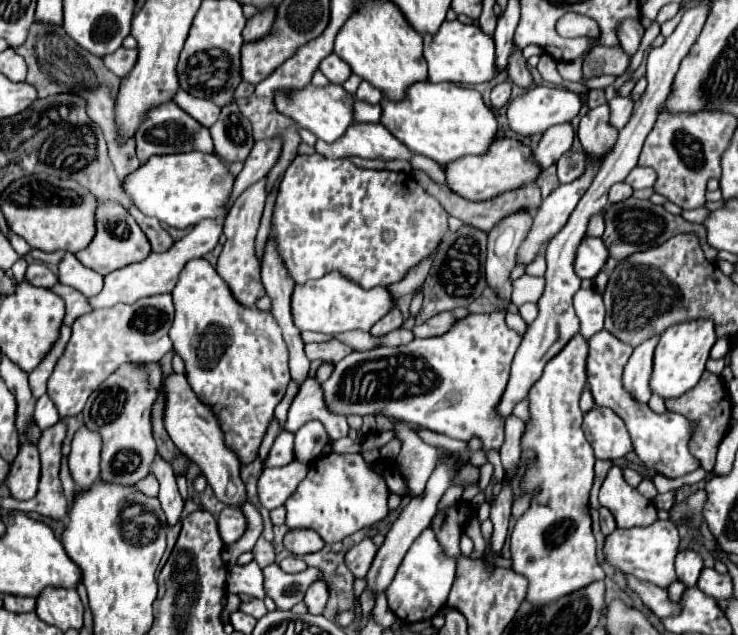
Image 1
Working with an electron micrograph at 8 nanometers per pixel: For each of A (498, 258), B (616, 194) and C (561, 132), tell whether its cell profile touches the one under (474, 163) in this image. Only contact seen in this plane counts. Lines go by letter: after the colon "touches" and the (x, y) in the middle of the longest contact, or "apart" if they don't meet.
A: apart
B: apart
C: touches (535, 159)

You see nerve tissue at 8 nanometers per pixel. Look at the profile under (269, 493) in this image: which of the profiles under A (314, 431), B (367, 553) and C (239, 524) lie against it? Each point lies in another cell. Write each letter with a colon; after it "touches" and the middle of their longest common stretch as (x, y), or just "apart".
A: touches (301, 461)
B: apart
C: apart

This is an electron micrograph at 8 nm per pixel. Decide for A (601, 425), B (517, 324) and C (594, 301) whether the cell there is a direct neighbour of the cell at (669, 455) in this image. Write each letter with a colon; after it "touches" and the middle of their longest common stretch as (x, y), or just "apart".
A: touches (621, 419)
B: apart
C: touches (596, 333)

